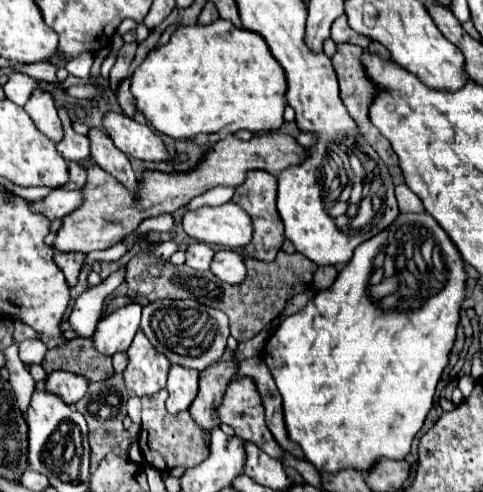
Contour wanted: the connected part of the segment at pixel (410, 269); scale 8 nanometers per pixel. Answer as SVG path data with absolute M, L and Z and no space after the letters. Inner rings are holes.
M407 212L407 214L399 214L399 216L397 216L397 218L395 218L395 224L391 224L391 228L385 228L385 230L383 230L383 232L379 232L379 234L377 234L377 236L373 236L373 238L371 238L371 240L367 240L367 242L363 242L363 244L361 244L361 246L359 246L359 248L357 248L357 250L355 250L355 254L353 254L353 258L351 258L351 262L349 262L349 264L345 264L345 266L343 266L343 268L341 268L341 272L339 272L339 276L337 276L337 280L335 280L335 284L333 284L333 286L331 286L331 288L327 288L327 290L325 290L325 292L317 292L317 294L315 294L315 296L313 296L313 298L311 298L311 300L309 300L309 304L307 304L307 306L305 306L305 308L303 308L303 310L299 310L299 312L297 312L297 314L293 314L293 316L287 316L287 318L285 318L285 320L283 320L283 322L281 322L281 324L279 324L279 328L277 328L277 330L275 330L275 332L273 332L273 336L271 336L271 338L269 338L269 342L267 342L267 346L265 346L265 364L267 364L267 366L269 366L269 372L271 372L271 376L273 376L273 380L275 380L275 384L277 384L277 388L279 388L279 392L281 392L281 396L283 396L283 412L285 412L285 424L287 424L287 432L289 432L289 438L291 438L291 440L293 440L293 442L297 442L297 444L299 444L299 446L301 446L301 448L303 448L303 452L305 452L305 456L307 456L307 460L309 460L309 462L311 462L311 464L313 464L313 466L315 466L315 468L317 468L317 470L325 470L325 472L339 472L339 470L341 470L341 468L349 468L349 466L351 466L351 468L357 468L357 470L361 470L361 472L369 472L369 470L371 470L371 466L373 466L373 464L375 464L375 462L377 462L377 460L379 460L379 458L391 458L391 460L403 460L403 458L405 458L405 456L407 456L407 454L409 454L409 450L411 450L411 442L413 442L413 438L415 438L415 434L417 434L417 432L419 432L419 430L421 430L421 426L423 426L423 422L425 422L425 418L427 418L427 414L429 414L429 410L431 410L431 406L433 406L433 394L435 394L435 386L437 386L437 382L439 382L439 378L441 378L441 372L443 372L443 370L445 370L445 366L447 366L447 362L449 362L449 352L451 352L451 348L453 348L453 344L455 344L455 332L457 332L457 324L459 324L459 312L461 312L461 304L463 304L463 298L465 298L465 282L467 282L467 274L465 274L465 264L463 264L463 258L461 258L461 254L459 254L459 250L457 250L457 246L455 246L455 244L453 244L453 242L451 242L451 238L449 238L449 236L447 236L447 232L445 232L445 230L443 230L443 228L441 228L441 226L439 226L439 224L437 224L437 220L435 220L435 218L433 218L433 216L429 216L429 214L427 214L427 212L421 212L421 214L413 214L413 212ZM385 280L397 280L397 286L393 286L393 288L389 288L389 290L387 290L387 292L389 292L389 294L387 294L387 296L389 296L389 298L393 298L393 302L395 302L395 304L393 304L393 306L391 306L391 308L385 308L385 306L383 306L383 300L385 300L385 298L387 298L387 296L381 296L381 294L379 294L379 296L375 296L375 292L373 292L373 288L375 288L375 286L379 286L379 290L381 290L381 284L383 284L383 282L385 282Z

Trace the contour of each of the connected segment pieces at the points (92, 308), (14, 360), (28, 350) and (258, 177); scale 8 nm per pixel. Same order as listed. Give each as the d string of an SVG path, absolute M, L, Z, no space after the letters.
M125 268L111 274L107 280L103 280L99 286L87 288L73 306L73 312L69 316L69 322L73 330L79 336L91 336L95 330L95 324L103 316L103 304L109 298L109 294L125 280Z
M13 344L11 348L7 348L5 352L5 358L7 358L7 370L9 370L9 382L13 386L13 392L17 396L17 402L19 402L19 408L23 410L25 414L27 406L31 402L31 396L35 392L35 380L31 378L27 366L19 360L17 356L17 344Z
M23 340L21 342L21 360L25 364L41 364L47 348L39 340Z
M263 170L249 172L245 184L241 184L237 188L235 196L233 196L233 202L237 202L247 212L251 212L251 218L253 218L255 234L253 234L253 240L249 242L249 246L243 248L243 254L249 256L249 258L271 262L271 260L275 260L277 252L281 250L285 234L283 234L283 222L281 222L281 216L277 212L275 200L277 200L277 178L267 174L267 172L263 172Z

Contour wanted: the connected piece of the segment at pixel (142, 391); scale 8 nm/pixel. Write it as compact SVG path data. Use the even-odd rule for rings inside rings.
M143 330L135 334L127 354L129 366L123 372L123 378L125 386L135 396L149 396L167 386L167 372L171 368L171 362L163 354L155 352L155 348L151 348L151 342Z

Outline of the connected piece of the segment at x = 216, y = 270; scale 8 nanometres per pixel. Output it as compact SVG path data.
M219 250L213 258L211 272L227 284L241 284L247 274L245 264L243 264L243 256L235 250Z

